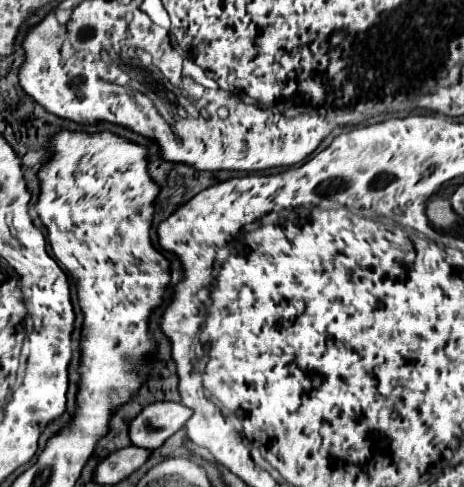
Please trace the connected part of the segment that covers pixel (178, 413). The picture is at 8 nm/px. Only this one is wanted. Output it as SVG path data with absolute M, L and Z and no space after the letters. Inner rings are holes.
M154 402L148 404L130 422L130 440L134 446L156 450L172 434L176 434L192 416L190 408L180 402Z

